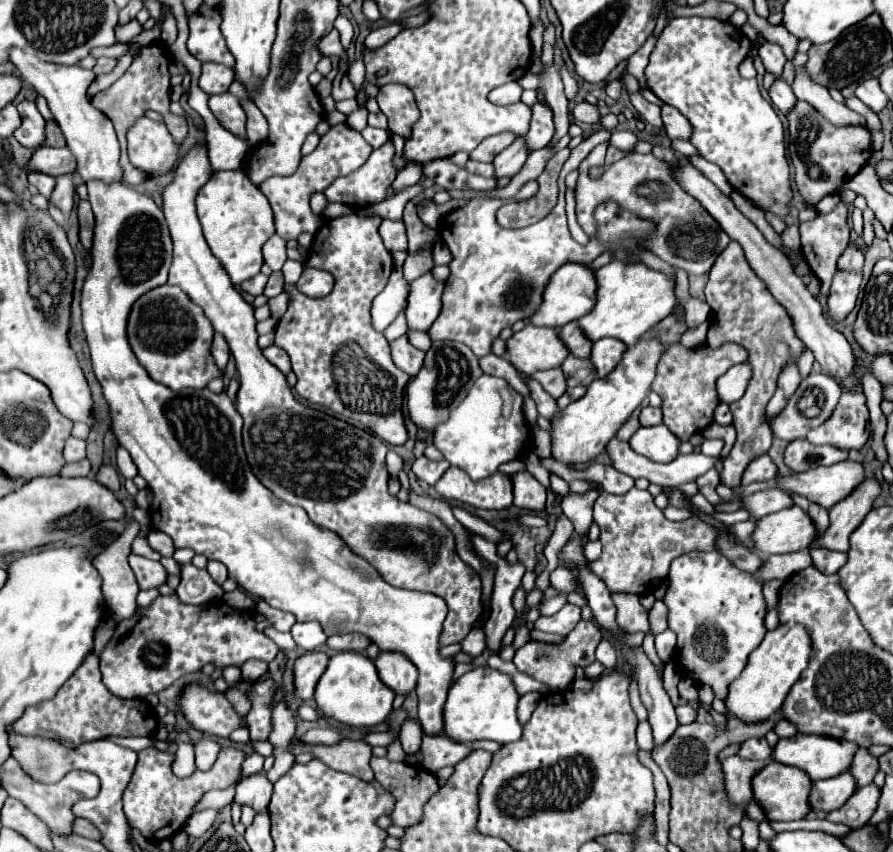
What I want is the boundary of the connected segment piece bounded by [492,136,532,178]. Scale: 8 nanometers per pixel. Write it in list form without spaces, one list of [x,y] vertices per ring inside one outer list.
[[[516,138],[506,150],[502,150],[500,154],[496,154],[494,158],[494,168],[496,168],[496,178],[502,178],[502,176],[514,176],[520,172],[520,168],[524,166],[524,162],[528,160],[530,156],[530,148],[526,146],[524,138]]]

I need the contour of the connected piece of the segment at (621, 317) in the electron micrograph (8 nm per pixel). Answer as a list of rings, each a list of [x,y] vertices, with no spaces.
[[[612,260],[610,264],[598,268],[594,272],[594,278],[598,284],[596,304],[586,316],[576,320],[590,342],[596,342],[600,338],[616,338],[626,346],[634,346],[644,332],[672,314],[674,304],[678,302],[674,296],[674,282],[644,264],[632,266],[620,260]]]

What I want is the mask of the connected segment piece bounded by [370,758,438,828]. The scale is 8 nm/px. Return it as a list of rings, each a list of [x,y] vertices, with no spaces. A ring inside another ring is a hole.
[[[370,758],[370,768],[374,770],[374,778],[384,790],[394,794],[394,810],[390,812],[390,818],[394,826],[410,826],[416,824],[422,818],[422,806],[424,802],[438,790],[438,782],[434,782],[434,774],[430,774],[426,768],[418,768],[404,762],[390,762],[388,758]]]

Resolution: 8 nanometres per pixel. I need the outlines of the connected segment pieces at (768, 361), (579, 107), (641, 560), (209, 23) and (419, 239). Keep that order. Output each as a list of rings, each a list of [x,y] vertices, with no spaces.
[[[734,240],[716,258],[716,262],[710,270],[710,280],[706,284],[706,302],[712,308],[706,344],[710,348],[718,348],[724,342],[738,342],[740,346],[746,348],[746,352],[748,352],[746,364],[750,364],[750,368],[752,368],[752,378],[748,382],[748,388],[746,388],[742,400],[730,404],[730,410],[734,416],[732,424],[738,432],[738,438],[736,438],[728,458],[724,458],[724,470],[720,474],[722,484],[738,486],[746,466],[754,458],[768,454],[768,450],[772,446],[772,430],[770,430],[766,416],[764,416],[766,404],[770,402],[770,398],[776,392],[776,382],[778,382],[782,368],[790,360],[798,360],[802,356],[802,352],[806,350],[806,346],[794,334],[794,322],[788,316],[786,308],[782,308],[774,300],[774,296],[766,290],[766,284],[754,274],[754,270],[750,270],[750,264],[746,262],[742,248]]]
[[[588,102],[576,104],[576,108],[572,110],[572,116],[576,122],[582,122],[582,124],[598,124],[600,122],[600,110]]]
[[[632,488],[622,496],[602,492],[594,504],[594,522],[600,526],[602,556],[588,566],[606,582],[606,586],[610,586],[612,592],[638,596],[650,594],[658,588],[660,580],[668,576],[674,558],[692,550],[714,550],[716,532],[712,526],[698,518],[688,518],[684,522],[666,520],[662,510],[654,506],[654,498],[648,490]]]
[[[200,6],[200,10],[194,16],[188,16],[188,24],[190,24],[188,50],[202,64],[218,62],[234,68],[234,56],[226,48],[224,36],[220,32],[220,20],[222,18],[217,7]]]
[[[414,202],[406,204],[404,222],[406,222],[406,234],[408,234],[408,254],[416,254],[418,250],[422,250],[438,240],[438,230],[426,226],[420,220]]]

